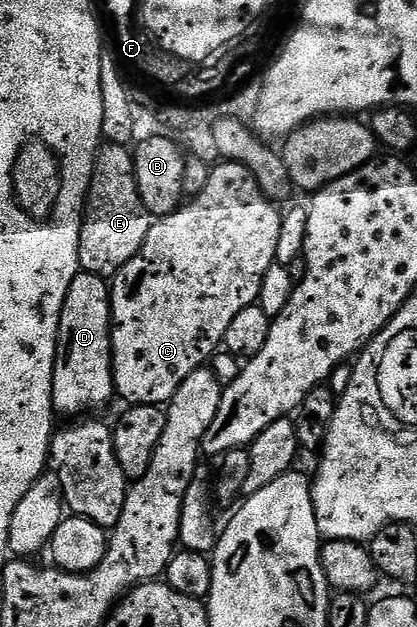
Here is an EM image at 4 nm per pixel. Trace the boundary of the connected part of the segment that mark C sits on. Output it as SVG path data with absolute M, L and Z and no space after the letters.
M221 162L218 165L218 168L214 167L210 171L207 186L203 186L203 194L182 203L181 207L176 208L171 215L154 219L150 223L147 238L143 242L139 254L135 254L135 258L131 258L131 262L127 262L127 266L123 266L123 270L119 270L117 275L112 277L113 387L116 395L118 397L122 396L126 400L124 402L126 405L168 405L169 399L175 394L175 390L179 390L183 378L187 378L187 374L191 374L197 368L202 367L222 347L227 334L227 326L231 326L235 314L239 314L239 310L257 303L257 295L259 294L259 286L263 282L263 274L267 274L267 270L275 262L275 246L279 246L279 226L282 217L278 205L265 197L263 190L255 182L251 170L247 170L247 166L232 162Z

